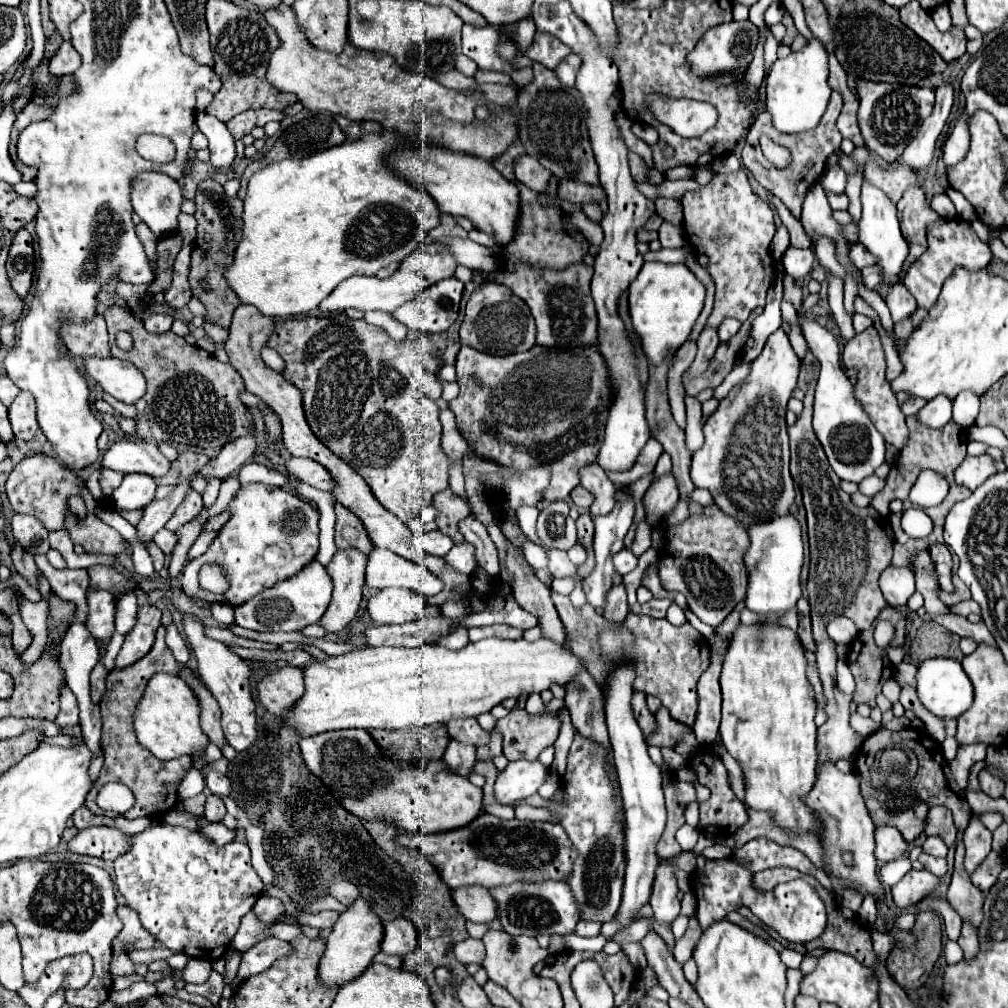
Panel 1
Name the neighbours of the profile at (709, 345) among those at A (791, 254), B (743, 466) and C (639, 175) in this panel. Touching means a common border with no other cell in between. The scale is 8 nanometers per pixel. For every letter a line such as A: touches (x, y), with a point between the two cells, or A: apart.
A: apart
B: apart
C: apart

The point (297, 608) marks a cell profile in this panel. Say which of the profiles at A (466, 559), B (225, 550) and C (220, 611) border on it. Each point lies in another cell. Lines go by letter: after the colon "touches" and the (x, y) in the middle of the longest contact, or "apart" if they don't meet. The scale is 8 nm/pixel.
A: apart
B: touches (275, 583)
C: touches (233, 614)

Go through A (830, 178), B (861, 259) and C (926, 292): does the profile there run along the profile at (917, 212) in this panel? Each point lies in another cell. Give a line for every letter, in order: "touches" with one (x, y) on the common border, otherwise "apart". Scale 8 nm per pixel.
A: apart
B: apart
C: touches (926, 242)

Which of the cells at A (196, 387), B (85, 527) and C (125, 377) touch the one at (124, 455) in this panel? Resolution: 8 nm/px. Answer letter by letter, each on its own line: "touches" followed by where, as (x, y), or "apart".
A: touches (146, 440)
B: apart
C: apart

